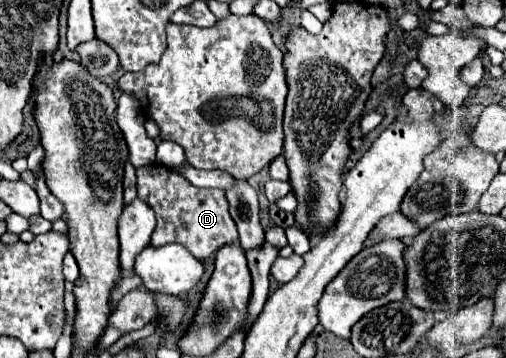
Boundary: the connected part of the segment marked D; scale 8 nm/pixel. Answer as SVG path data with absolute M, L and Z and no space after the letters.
M150 164L136 170L137 197L155 212L156 230L150 244L160 248L170 242L184 244L196 258L204 260L220 246L238 242L236 222L228 212L228 200L222 190L196 188L182 174L168 170L164 164Z

